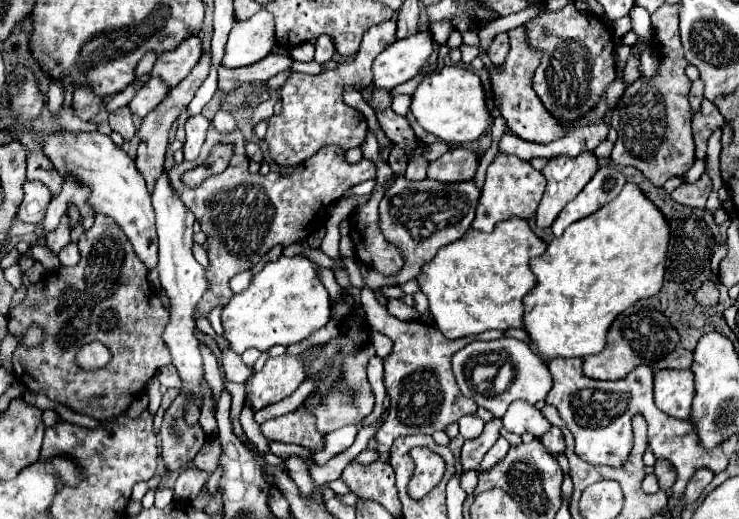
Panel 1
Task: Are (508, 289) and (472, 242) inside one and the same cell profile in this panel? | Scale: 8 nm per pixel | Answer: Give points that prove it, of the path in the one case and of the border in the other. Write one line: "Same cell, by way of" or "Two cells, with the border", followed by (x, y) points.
Same cell, by way of (496, 281)

